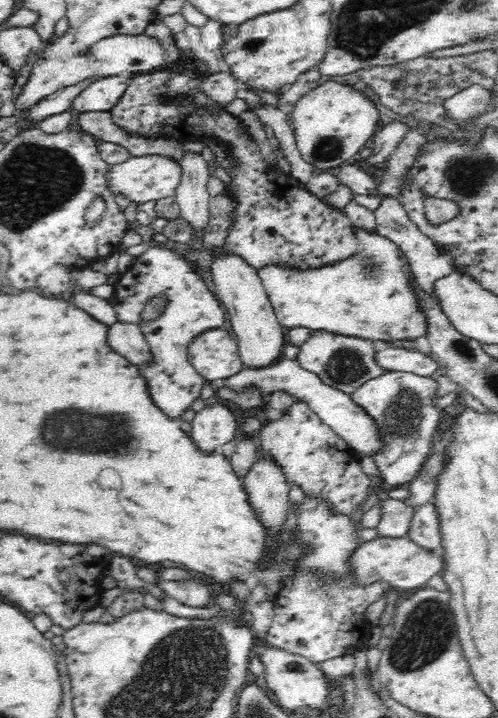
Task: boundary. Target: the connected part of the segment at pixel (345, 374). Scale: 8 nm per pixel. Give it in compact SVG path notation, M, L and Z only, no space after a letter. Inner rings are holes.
M314 330L308 336L308 340L299 346L297 359L304 369L318 373L322 382L352 394L364 382L383 373L383 368L376 359L378 352L374 341L326 330Z

